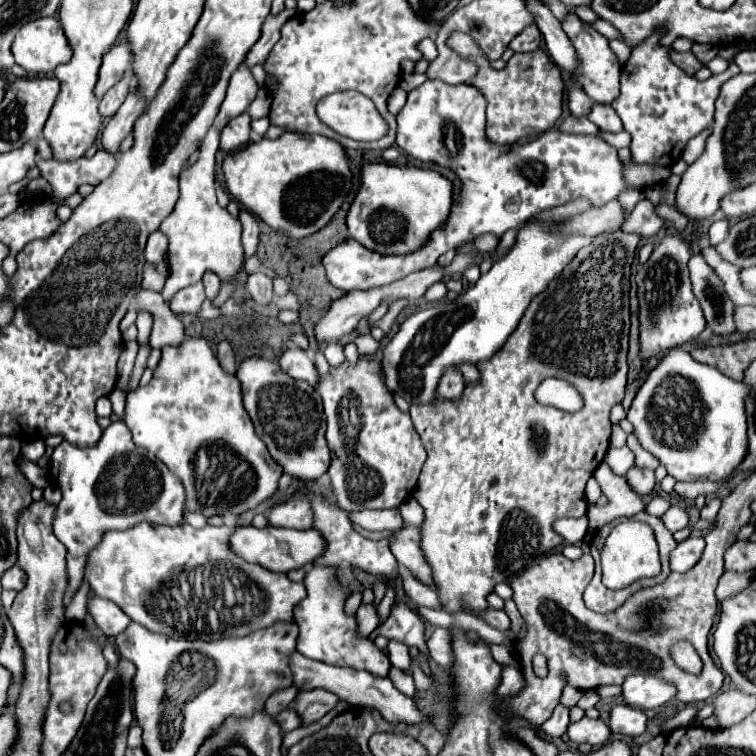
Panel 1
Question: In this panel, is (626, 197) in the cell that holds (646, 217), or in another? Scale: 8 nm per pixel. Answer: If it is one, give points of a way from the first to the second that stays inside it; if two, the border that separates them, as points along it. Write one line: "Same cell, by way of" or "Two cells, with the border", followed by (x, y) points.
Two cells, with the border (627, 215), (630, 215), (632, 213), (632, 210), (634, 210), (634, 208), (636, 207), (636, 204), (638, 204), (638, 202), (641, 202), (645, 197)

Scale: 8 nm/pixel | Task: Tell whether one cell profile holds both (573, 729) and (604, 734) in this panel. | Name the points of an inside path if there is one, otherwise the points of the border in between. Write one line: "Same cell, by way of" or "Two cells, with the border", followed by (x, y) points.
Same cell, by way of (589, 728)

